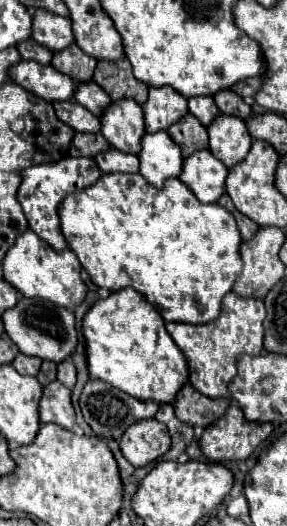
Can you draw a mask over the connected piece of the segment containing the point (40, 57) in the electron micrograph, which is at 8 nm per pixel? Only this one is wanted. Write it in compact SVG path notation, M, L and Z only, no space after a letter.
M35 40L19 42L17 50L23 56L23 60L35 60L39 64L51 64L51 58L53 58L53 52L49 48L45 48L45 46L41 46Z

